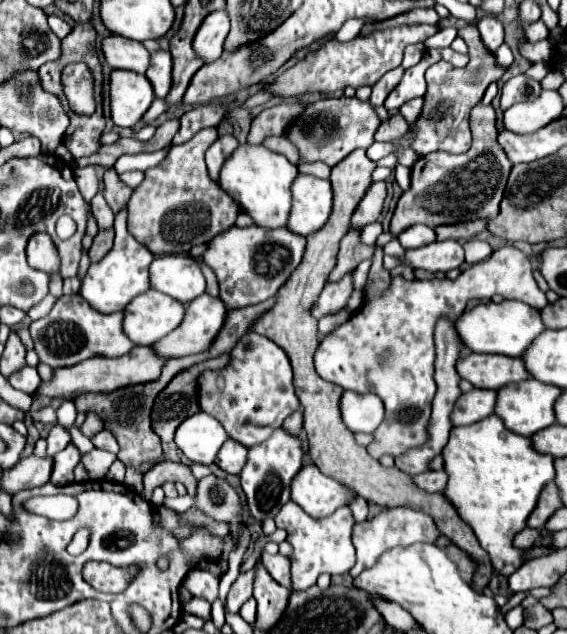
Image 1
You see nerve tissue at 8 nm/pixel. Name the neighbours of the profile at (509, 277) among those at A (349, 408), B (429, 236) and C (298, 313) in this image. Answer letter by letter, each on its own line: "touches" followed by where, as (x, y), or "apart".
A: touches (379, 399)
B: apart
C: touches (317, 370)

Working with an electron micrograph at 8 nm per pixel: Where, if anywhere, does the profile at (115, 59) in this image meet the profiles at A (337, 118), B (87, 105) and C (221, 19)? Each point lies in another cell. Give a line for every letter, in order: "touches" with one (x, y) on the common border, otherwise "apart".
A: apart
B: apart
C: apart

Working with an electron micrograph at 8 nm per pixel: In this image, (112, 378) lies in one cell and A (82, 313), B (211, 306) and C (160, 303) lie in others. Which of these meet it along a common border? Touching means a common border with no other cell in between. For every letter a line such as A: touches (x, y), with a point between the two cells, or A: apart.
A: touches (95, 356)
B: touches (156, 353)
C: touches (142, 345)

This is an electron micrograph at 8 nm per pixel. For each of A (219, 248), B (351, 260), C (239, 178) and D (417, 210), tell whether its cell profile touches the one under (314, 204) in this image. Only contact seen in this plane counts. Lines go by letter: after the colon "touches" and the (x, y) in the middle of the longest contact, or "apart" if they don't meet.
A: touches (295, 232)
B: apart
C: touches (291, 199)
D: apart

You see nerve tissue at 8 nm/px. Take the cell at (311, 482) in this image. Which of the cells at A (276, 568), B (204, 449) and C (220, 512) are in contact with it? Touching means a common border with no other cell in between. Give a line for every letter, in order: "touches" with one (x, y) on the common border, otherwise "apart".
A: apart
B: apart
C: apart

